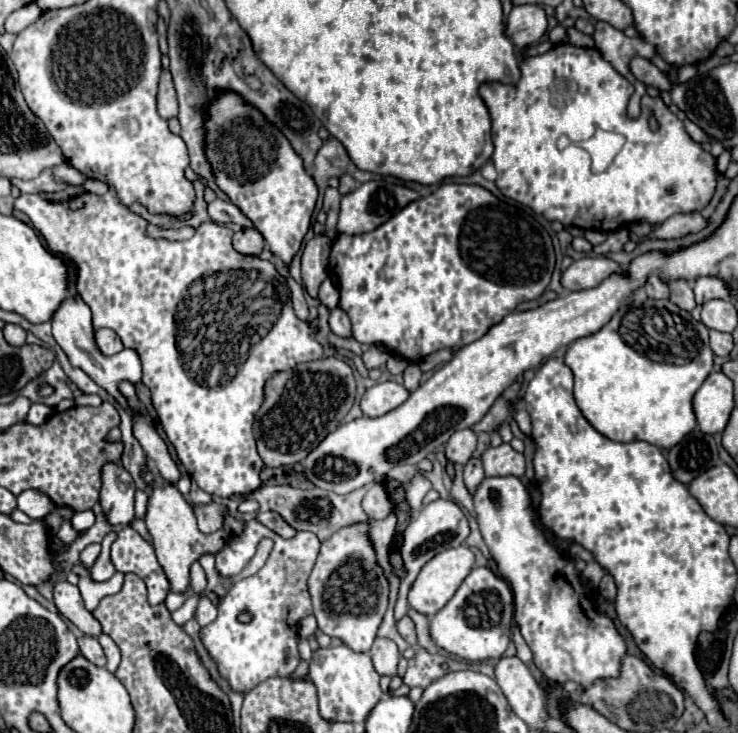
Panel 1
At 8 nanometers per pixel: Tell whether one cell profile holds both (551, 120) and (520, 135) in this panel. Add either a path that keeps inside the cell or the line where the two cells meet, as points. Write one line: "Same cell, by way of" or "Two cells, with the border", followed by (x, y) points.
Same cell, by way of (538, 125), (532, 142), (519, 136)

